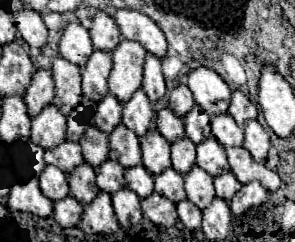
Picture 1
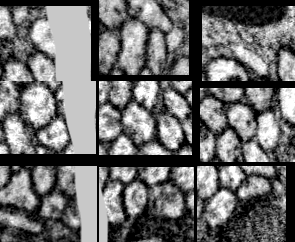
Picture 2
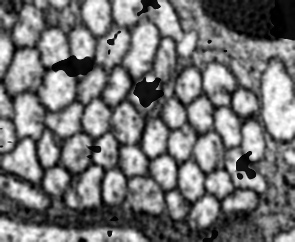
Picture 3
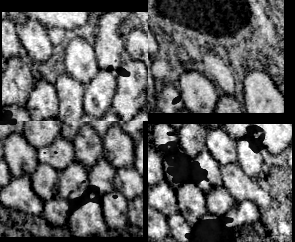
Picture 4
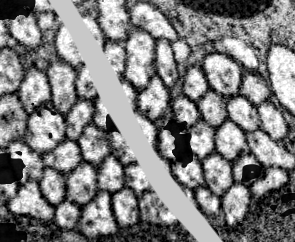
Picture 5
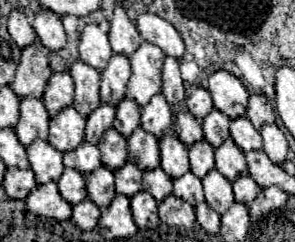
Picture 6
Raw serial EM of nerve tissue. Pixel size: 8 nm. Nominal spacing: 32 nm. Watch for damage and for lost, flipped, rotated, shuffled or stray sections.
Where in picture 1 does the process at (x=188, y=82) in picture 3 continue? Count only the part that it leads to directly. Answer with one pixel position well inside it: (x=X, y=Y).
(x=182, y=99)

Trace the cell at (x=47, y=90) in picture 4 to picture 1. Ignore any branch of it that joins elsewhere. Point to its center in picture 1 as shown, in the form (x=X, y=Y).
(x=41, y=93)

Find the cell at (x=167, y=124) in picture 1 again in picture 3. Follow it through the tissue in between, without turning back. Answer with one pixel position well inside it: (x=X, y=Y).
(x=174, y=114)

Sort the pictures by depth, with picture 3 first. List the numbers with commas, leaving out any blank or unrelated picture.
3, 2, 5, 4, 6, 1

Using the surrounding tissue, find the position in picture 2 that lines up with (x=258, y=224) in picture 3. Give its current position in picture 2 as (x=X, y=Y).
(x=279, y=204)

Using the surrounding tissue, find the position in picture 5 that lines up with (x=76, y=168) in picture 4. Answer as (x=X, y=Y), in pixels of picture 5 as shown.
(x=83, y=172)

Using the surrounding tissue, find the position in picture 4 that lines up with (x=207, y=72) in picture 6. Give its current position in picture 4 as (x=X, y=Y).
(x=179, y=75)

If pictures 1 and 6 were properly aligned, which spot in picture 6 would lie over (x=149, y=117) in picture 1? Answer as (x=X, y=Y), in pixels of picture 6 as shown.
(x=167, y=124)

